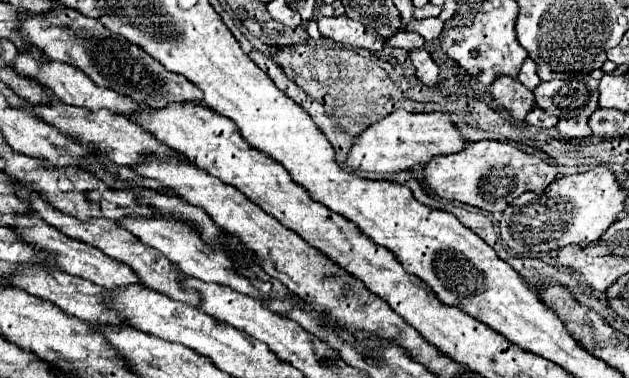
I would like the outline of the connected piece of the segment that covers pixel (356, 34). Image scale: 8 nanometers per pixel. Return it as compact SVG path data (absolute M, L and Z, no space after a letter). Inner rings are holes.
M320 16L318 18L318 28L320 34L340 42L344 46L352 46L352 48L366 48L370 52L378 52L384 46L384 38L376 36L376 34L368 34L364 24L348 18L348 16L336 16L336 18L326 18Z

